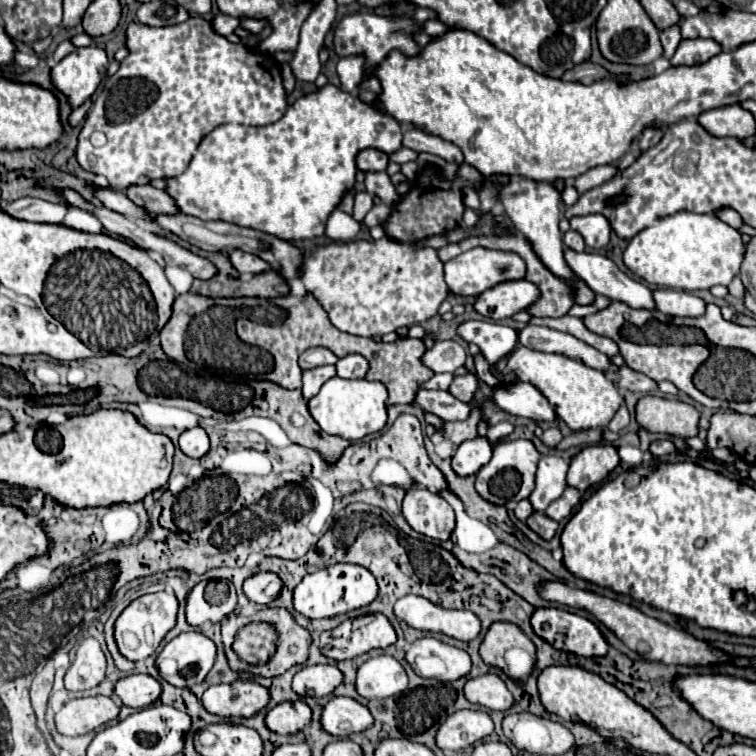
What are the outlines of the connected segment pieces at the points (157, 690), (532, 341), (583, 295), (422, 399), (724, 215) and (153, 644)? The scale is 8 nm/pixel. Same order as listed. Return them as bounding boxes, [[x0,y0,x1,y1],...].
[[116,674,162,710],[518,324,618,378],[500,176,594,306],[414,388,470,420],[718,208,742,228],[116,592,178,662]]

